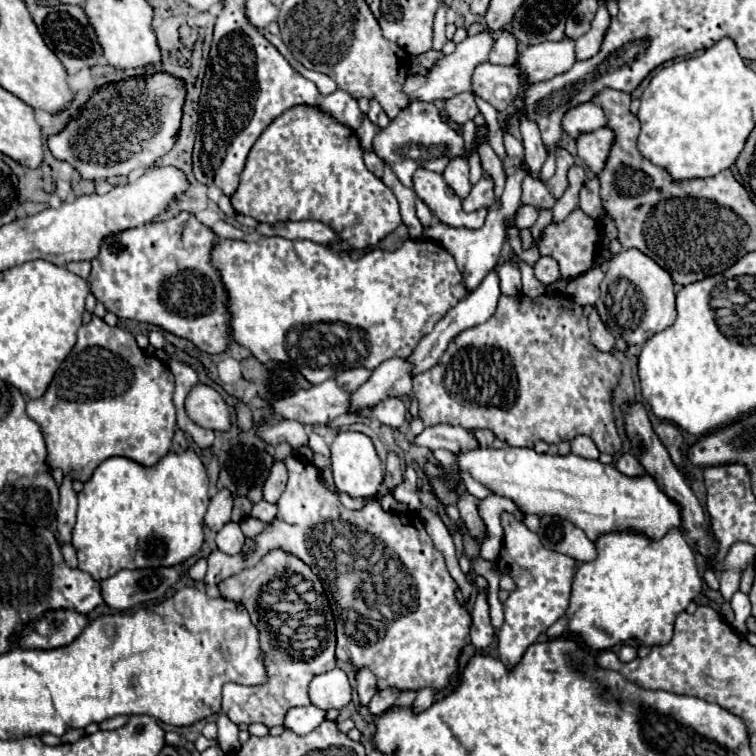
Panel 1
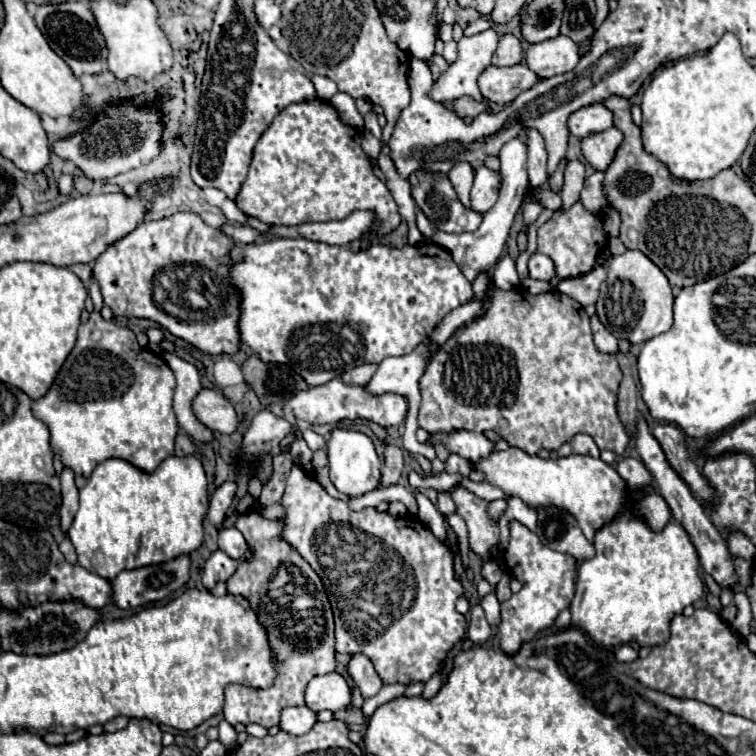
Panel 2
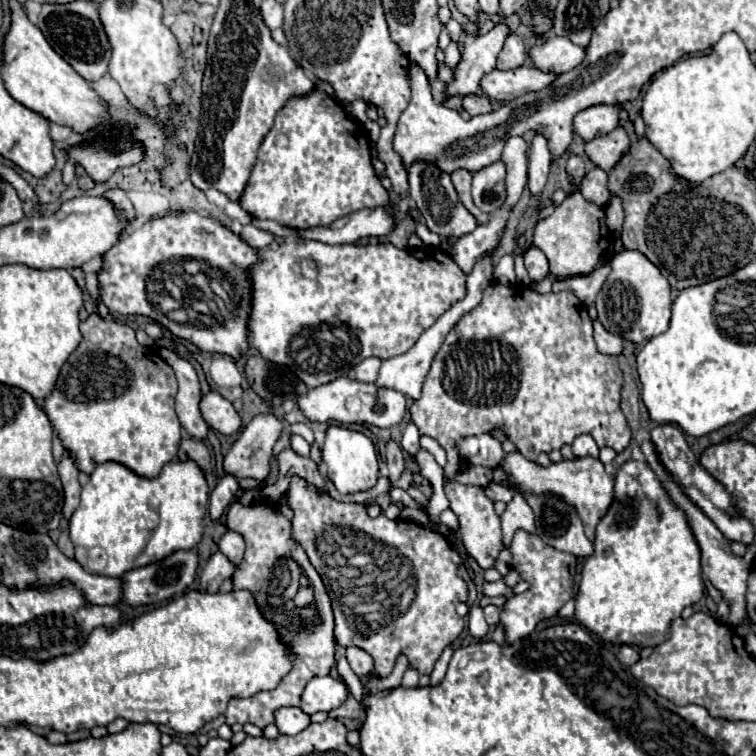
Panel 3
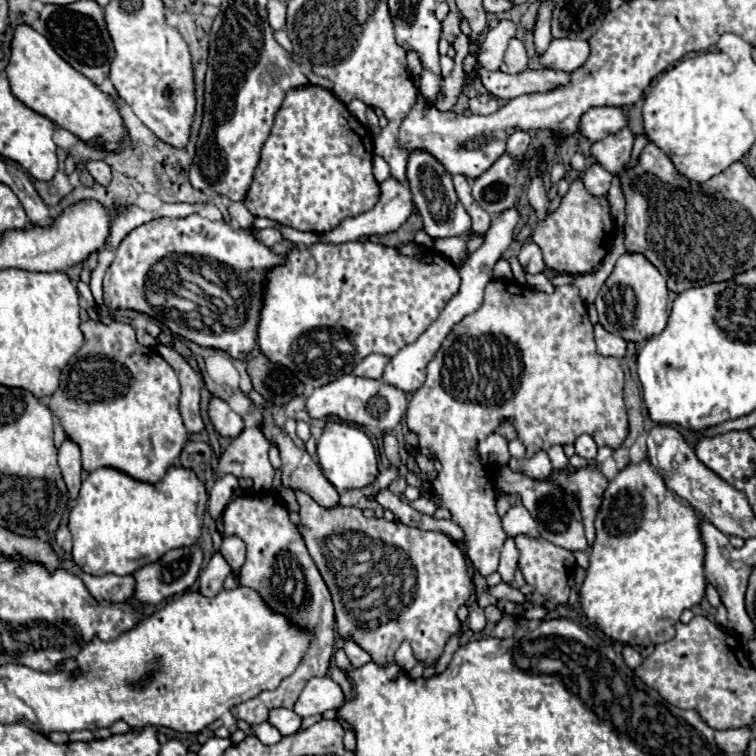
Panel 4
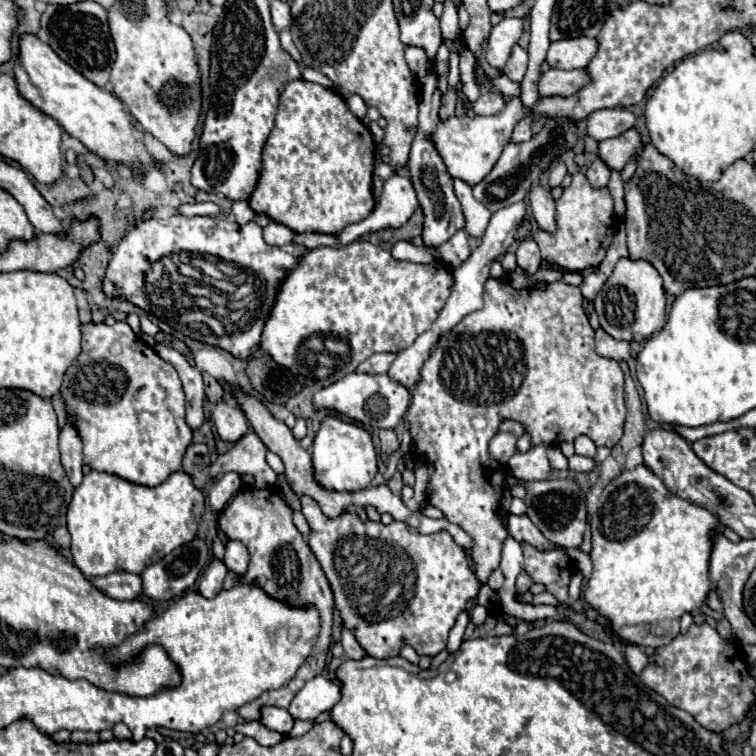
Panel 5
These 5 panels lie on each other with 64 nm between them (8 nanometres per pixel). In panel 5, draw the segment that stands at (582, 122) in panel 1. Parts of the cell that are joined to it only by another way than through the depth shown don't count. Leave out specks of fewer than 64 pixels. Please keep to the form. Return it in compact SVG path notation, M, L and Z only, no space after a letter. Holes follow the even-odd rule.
M604 108L604 110L594 110L586 118L586 132L594 140L606 140L620 136L622 132L634 128L636 116L624 108Z

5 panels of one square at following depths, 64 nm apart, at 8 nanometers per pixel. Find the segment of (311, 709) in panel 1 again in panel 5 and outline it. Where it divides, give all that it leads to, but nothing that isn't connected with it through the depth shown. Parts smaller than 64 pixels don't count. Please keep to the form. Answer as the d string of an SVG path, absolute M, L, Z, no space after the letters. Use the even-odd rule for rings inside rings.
M266 706L266 708L262 708L262 718L260 718L260 722L262 722L266 728L276 730L276 732L280 732L280 734L288 734L288 732L292 730L292 726L294 726L294 720L292 720L290 712L284 710L284 708L276 708L276 706Z

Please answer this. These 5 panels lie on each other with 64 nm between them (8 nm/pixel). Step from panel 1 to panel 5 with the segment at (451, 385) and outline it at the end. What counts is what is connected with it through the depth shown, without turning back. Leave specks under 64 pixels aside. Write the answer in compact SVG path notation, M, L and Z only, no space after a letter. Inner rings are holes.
M490 278L486 282L486 288L484 288L484 304L486 306L482 310L468 314L460 324L456 324L456 328L452 328L452 332L448 332L446 336L440 338L438 348L434 350L434 354L426 360L426 364L422 368L422 380L420 380L420 384L416 384L416 388L412 392L412 402L410 402L410 408L408 408L408 426L410 426L412 440L414 440L414 448L416 448L418 456L426 464L436 468L430 482L428 482L428 502L432 506L440 508L450 522L462 526L468 532L468 536L472 538L474 544L470 548L470 556L472 556L472 562L474 562L474 572L476 572L480 582L486 582L488 576L492 574L492 570L498 568L502 544L508 538L508 532L506 532L506 528L502 524L502 518L500 518L500 512L498 512L502 490L504 490L502 482L506 478L507 471L499 462L488 456L488 442L498 432L500 422L506 420L506 418L518 420L526 428L526 432L530 434L530 444L532 446L540 446L540 444L552 446L552 444L560 444L560 442L574 442L574 438L584 434L596 446L614 448L622 438L624 418L626 418L626 408L624 408L624 398L622 398L622 394L624 394L624 374L622 374L620 364L616 360L602 358L602 356L598 356L594 352L594 330L588 324L588 318L586 318L586 314L582 310L582 294L580 294L578 286L570 286L570 284L564 284L564 282L552 282L546 290L538 290L538 288L516 290L504 280Z

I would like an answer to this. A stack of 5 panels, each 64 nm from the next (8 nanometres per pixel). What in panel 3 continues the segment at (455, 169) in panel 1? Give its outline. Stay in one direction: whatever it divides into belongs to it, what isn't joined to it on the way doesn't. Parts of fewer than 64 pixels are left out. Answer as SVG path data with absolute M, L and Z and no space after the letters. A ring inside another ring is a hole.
M460 168L460 170L452 172L450 176L452 176L452 184L454 184L454 188L456 188L456 192L458 192L460 202L464 204L464 208L466 208L470 214L474 214L474 216L476 216L478 224L484 224L484 212L480 212L480 208L476 208L476 206L474 206L472 196L470 196L472 174L470 174L468 170L462 170L462 168Z

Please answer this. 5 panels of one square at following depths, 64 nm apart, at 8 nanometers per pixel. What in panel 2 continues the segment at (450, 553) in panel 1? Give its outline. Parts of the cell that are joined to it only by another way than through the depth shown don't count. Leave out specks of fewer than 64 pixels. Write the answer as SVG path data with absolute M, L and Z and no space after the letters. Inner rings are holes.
M416 492L416 500L418 500L418 518L438 540L444 540L444 544L448 544L448 548L452 550L448 536L446 536L446 526L444 526L444 516L439 513L436 506L422 494Z

